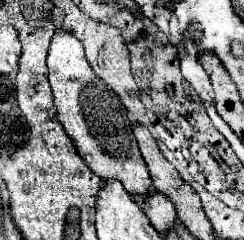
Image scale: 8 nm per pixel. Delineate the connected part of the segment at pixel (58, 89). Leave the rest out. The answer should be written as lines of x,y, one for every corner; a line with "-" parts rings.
56,31
48,51
48,79
54,93
54,107
58,121
74,141
78,155
86,161
88,169
104,181
118,179
130,195
146,197
152,187
148,167
140,155
132,127
144,123
144,115
132,115
118,99
118,95
98,79
84,57
84,49
68,31

